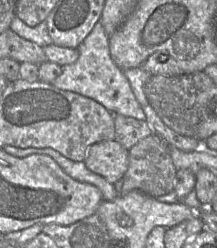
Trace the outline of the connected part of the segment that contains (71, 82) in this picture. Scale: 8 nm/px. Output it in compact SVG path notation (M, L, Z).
M101 18L77 49L79 58L72 64L62 66L62 73L51 84L59 89L89 97L102 104L112 114L145 120L146 115L129 80L111 57L109 36L101 23Z

